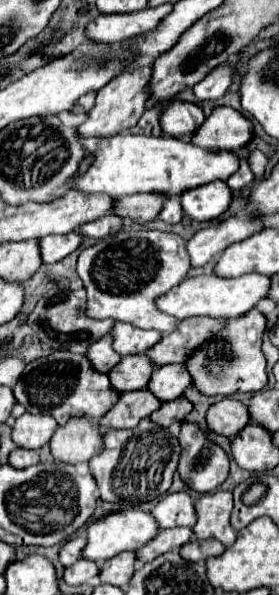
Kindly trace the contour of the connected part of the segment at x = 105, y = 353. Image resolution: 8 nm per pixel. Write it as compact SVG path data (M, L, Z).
M107 334L105 338L93 342L89 346L87 358L89 358L89 362L93 362L95 370L105 372L105 374L107 374L107 370L111 370L121 360L121 356L113 350L113 336L111 334Z

